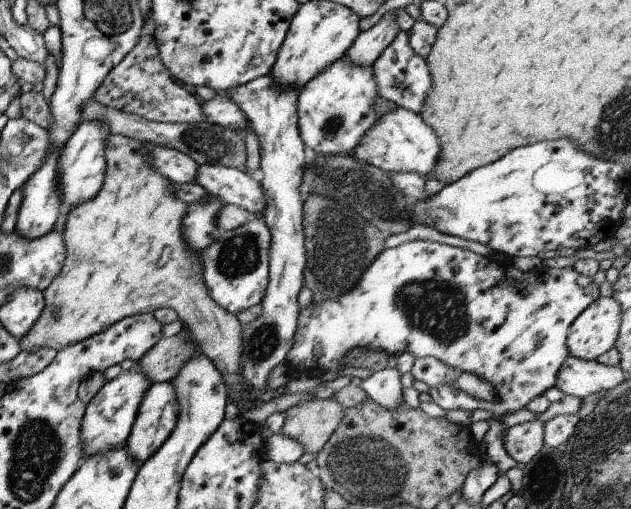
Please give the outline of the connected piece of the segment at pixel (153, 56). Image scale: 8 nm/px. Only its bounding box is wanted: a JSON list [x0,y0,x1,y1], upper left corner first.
[94,33,209,124]

